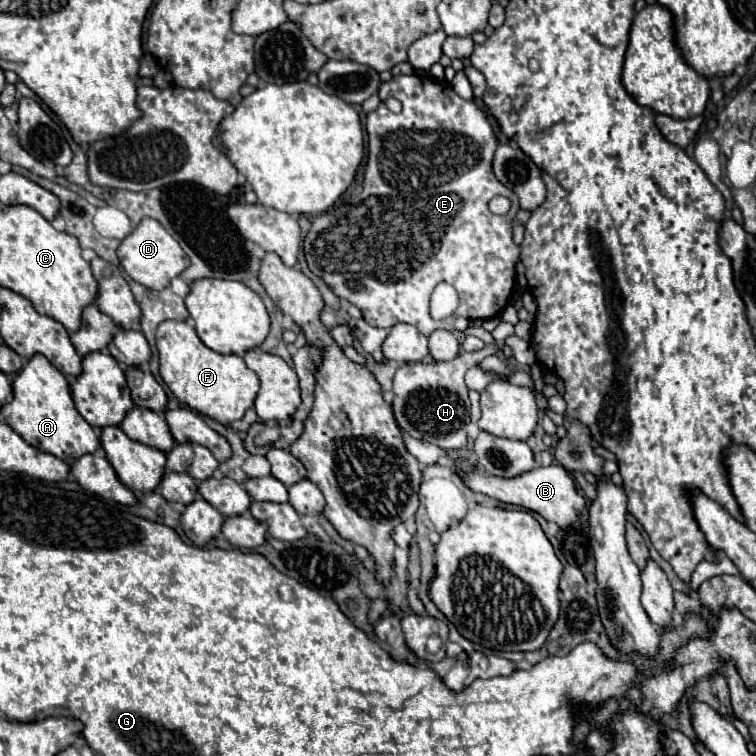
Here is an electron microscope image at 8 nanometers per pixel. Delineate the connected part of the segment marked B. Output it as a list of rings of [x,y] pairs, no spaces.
[[[550,464],[546,468],[534,468],[526,474],[510,478],[510,480],[496,478],[496,476],[488,478],[480,470],[478,472],[466,472],[464,482],[474,492],[482,492],[482,494],[486,494],[490,498],[496,498],[500,502],[532,510],[532,512],[540,514],[544,520],[556,522],[560,528],[570,528],[574,522],[578,522],[580,512],[586,508],[586,498],[580,496],[574,490],[574,480],[572,480],[570,472],[566,468],[562,468],[560,464]]]

